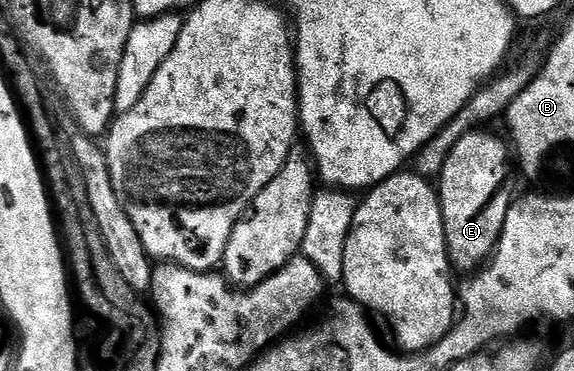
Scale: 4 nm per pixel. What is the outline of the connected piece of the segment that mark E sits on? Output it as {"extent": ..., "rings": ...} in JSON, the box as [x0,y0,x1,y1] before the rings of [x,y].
{"extent":[439,131,515,274],"rings":[[[474,131],[463,135],[463,139],[455,143],[451,155],[447,155],[447,163],[439,178],[449,263],[454,270],[462,269],[469,274],[482,268],[492,257],[509,206],[515,200],[515,192],[509,186],[510,146],[504,136],[496,137],[493,133],[485,132],[489,131]]]}

